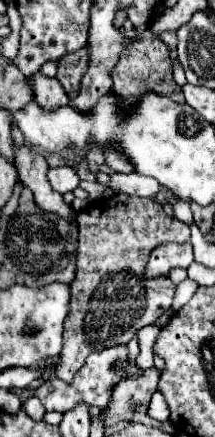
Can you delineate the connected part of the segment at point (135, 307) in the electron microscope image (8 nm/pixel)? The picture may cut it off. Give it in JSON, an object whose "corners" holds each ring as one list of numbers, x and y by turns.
{"corners":[[114,194,108,200,96,200,78,216,78,252,76,276,70,302,70,314,64,322,64,346,54,376,72,382,86,356,110,346,128,344,136,330,160,318,170,304,148,304,148,290,142,290,142,272,150,252,164,242,188,242,190,228,164,212,154,198]]}

